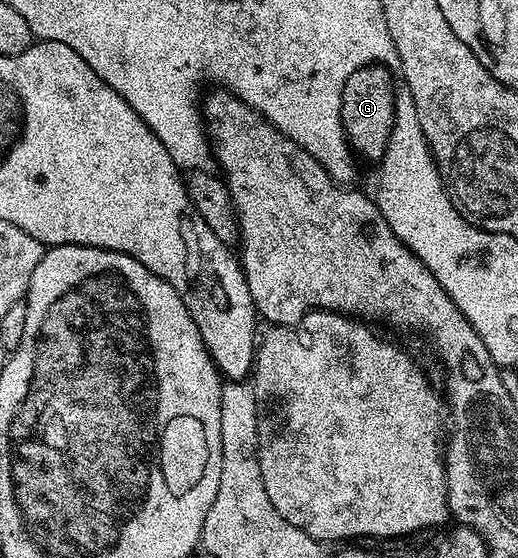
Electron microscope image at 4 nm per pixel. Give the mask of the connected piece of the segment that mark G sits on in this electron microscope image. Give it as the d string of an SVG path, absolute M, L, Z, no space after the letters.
M368 66L354 68L347 74L345 86L339 89L341 94L341 122L347 143L356 157L382 161L387 155L387 143L395 121L395 98L397 87L391 81L386 67Z

